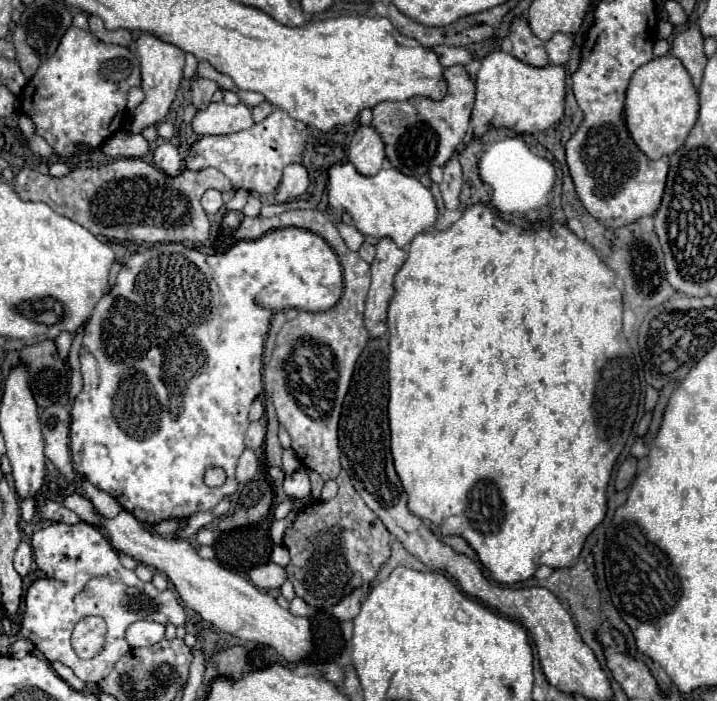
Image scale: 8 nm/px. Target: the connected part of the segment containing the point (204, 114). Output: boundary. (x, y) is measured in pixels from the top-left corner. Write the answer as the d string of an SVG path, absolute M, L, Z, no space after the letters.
M212 102L208 108L198 110L192 122L194 134L232 134L246 130L254 124L252 110L244 102L228 106L224 102Z

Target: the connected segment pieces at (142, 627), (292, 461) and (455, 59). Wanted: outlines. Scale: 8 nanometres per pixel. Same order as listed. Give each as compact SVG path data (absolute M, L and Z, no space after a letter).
M134 622L126 632L126 640L132 648L152 646L162 638L164 638L164 626L156 622Z
M292 448L284 452L282 462L284 462L284 474L294 474L294 472L298 470L298 466L300 466L300 460L298 460L298 456L292 452Z
M438 46L434 48L434 52L440 56L440 62L442 66L456 66L456 64L462 64L466 66L468 62L472 62L472 52L468 48L454 48L454 46Z

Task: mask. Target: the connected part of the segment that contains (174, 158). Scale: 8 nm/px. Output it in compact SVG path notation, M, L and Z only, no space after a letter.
M164 142L164 144L156 146L156 150L154 150L152 154L154 154L156 166L158 166L166 176L176 176L176 174L180 172L182 158L180 158L180 150L178 150L174 144Z

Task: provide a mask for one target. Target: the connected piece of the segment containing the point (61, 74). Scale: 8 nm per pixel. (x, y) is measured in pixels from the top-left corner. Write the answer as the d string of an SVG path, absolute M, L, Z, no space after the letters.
M70 26L68 32L62 36L54 56L42 62L36 76L24 86L20 104L22 112L34 120L36 132L54 148L54 152L60 156L70 156L80 154L80 150L76 150L78 142L88 146L100 146L120 130L126 116L128 90L132 86L140 86L140 62L128 48L104 44L96 36L92 36L92 32Z

